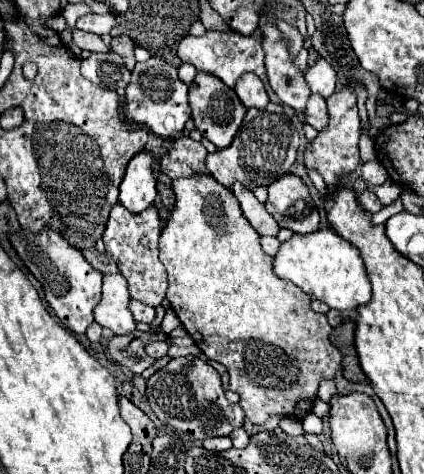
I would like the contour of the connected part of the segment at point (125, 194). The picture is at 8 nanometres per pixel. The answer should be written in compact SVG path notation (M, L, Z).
M143 149L127 165L119 187L119 201L131 213L141 213L157 197L157 179L153 177L153 153Z

